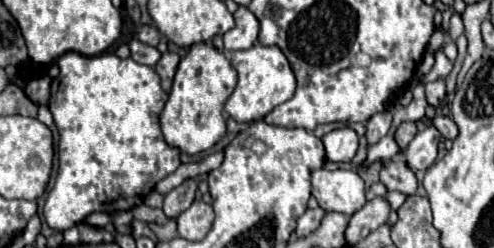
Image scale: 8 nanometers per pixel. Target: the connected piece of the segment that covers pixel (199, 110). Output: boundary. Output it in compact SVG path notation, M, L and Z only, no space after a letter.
M209 43L193 45L177 67L173 89L161 113L161 131L165 141L189 155L211 149L225 135L223 105L233 93L235 85L237 71L223 51L217 51Z

